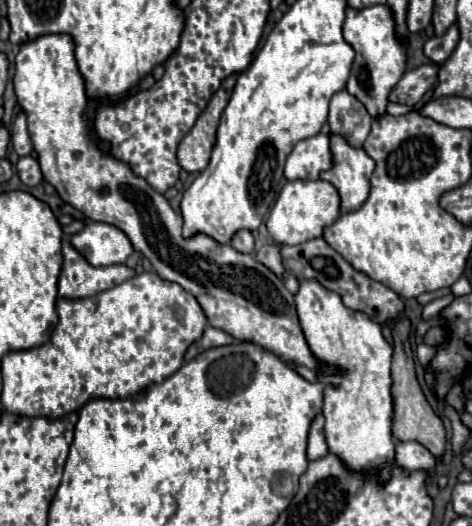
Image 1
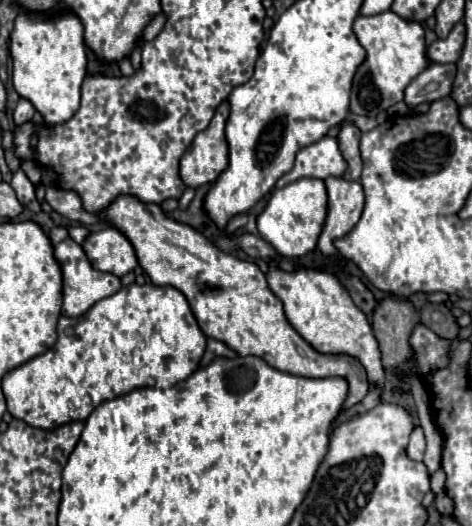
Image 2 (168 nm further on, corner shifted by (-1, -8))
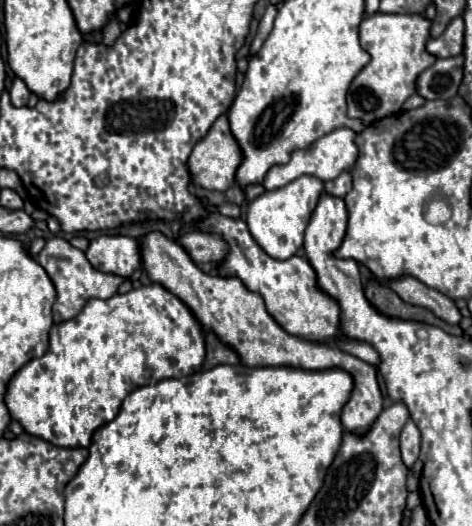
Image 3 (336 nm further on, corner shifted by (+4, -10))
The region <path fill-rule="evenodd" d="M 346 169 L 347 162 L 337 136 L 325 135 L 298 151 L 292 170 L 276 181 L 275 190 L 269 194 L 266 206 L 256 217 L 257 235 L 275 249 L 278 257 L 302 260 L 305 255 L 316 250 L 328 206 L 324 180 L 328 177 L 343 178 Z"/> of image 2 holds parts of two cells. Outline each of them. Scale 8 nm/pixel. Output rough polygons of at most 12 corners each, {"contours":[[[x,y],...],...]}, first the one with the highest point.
{"contours":[[[325,135],[298,151],[282,189],[304,177],[343,178],[338,137]],[[324,180],[273,190],[257,235],[278,257],[316,250],[326,220]]]}

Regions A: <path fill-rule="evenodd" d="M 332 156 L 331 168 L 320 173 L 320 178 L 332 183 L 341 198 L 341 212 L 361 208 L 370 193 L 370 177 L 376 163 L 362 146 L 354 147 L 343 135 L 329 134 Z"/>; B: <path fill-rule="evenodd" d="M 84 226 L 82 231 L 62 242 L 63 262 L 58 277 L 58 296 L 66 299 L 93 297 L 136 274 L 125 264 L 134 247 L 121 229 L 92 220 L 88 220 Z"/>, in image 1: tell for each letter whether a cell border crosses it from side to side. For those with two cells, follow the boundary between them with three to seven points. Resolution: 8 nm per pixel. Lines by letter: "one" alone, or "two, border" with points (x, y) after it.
A: one
B: two, border (69, 238), (69, 243), (94, 266), (124, 264)

